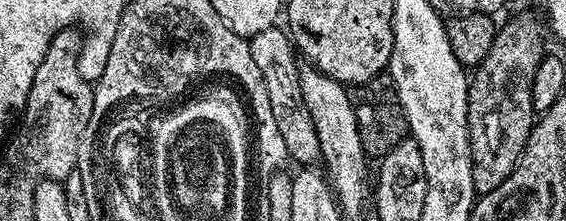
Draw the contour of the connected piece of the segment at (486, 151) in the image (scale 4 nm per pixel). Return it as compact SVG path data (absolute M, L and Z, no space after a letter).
M514 17L494 35L492 51L478 64L469 78L468 91L468 131L472 151L472 183L475 194L491 193L512 175L518 160L528 143L528 135L534 129L536 114L532 107L532 79L536 79L536 67L540 67L542 50L542 29L534 17Z

